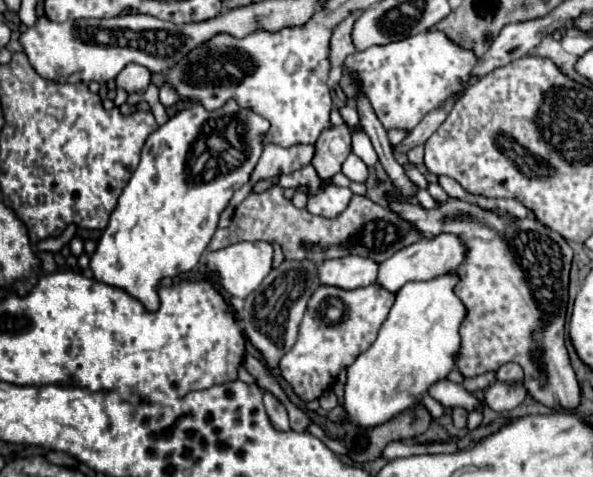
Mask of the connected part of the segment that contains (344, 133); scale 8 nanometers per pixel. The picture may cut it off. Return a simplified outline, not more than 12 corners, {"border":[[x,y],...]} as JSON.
{"border":[[347,125],[331,127],[315,143],[311,165],[329,185],[351,153]]}

